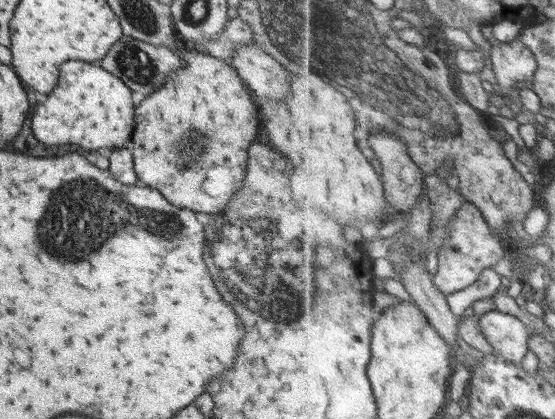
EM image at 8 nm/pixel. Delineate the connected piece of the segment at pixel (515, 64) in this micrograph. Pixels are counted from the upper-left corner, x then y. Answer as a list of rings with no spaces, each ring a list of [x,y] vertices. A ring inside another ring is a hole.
[[[520,39],[491,48],[490,58],[498,81],[497,90],[509,102],[511,88],[522,81],[532,81],[538,70],[536,55]]]

